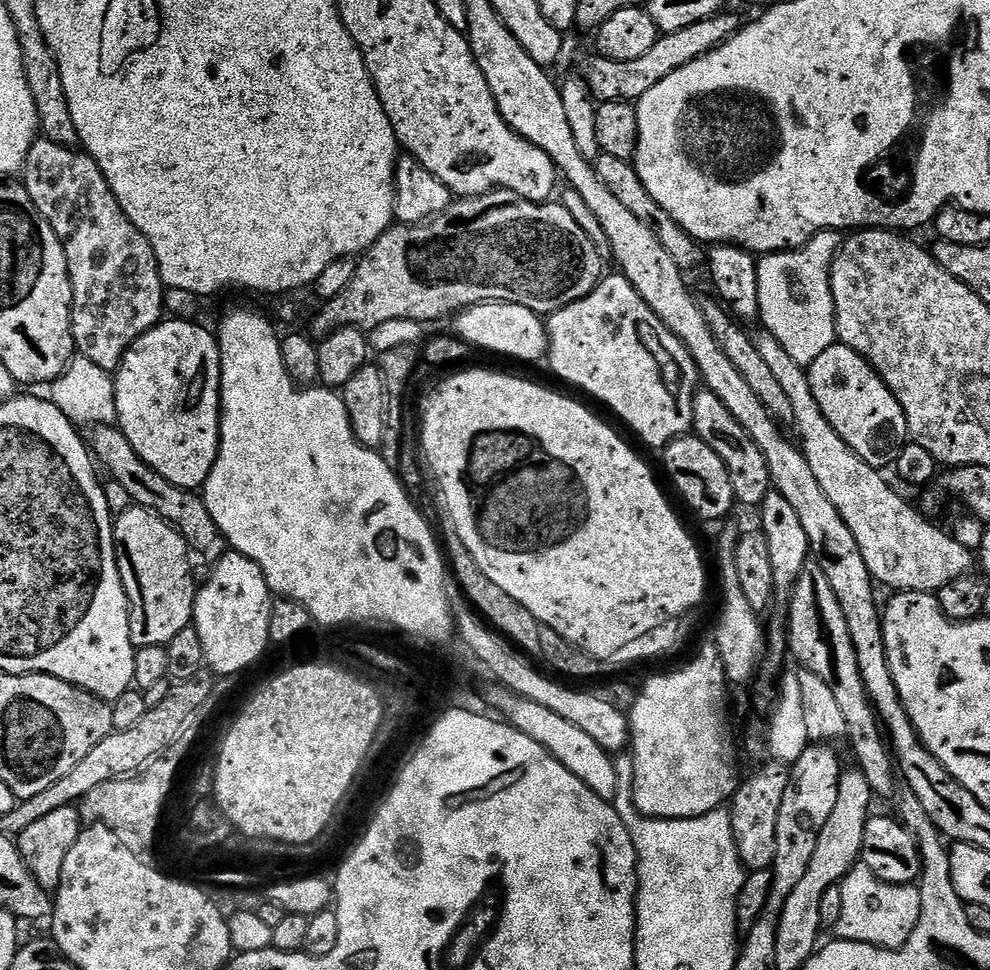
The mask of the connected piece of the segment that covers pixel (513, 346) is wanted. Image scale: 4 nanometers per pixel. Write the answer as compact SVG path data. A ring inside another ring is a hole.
M476 304L455 317L455 335L477 350L485 348L516 360L540 360L548 355L548 329L537 313L517 304Z

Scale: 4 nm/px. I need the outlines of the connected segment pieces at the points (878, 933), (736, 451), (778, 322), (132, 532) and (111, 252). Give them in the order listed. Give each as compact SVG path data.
M863 866L851 868L839 885L842 890L842 918L835 935L842 940L875 944L877 948L900 948L914 934L922 910L920 889L916 884L887 884Z
M707 390L697 391L692 432L702 442L706 442L706 446L710 446L710 450L714 450L718 458L722 458L722 466L726 466L726 474L730 474L730 486L734 486L737 505L745 504L746 507L755 509L768 497L770 481L766 458L762 458L762 450L754 446L754 438L750 438L750 434L746 434L746 430L738 426L734 414L726 410L726 406L718 399L718 394Z
M839 231L819 232L814 238L810 238L808 244L803 244L801 248L793 248L791 252L774 252L764 254L758 260L758 306L760 314L759 323L762 325L763 331L769 332L774 338L778 338L778 342L782 342L782 347L786 350L786 354L790 354L790 358L794 358L794 362L810 366L821 354L826 354L826 350L830 350L833 344L837 343L836 339L836 311L834 310L834 294L830 290L830 274L832 273L832 260L836 257L836 249L842 243L842 236Z
M139 506L115 517L112 533L118 574L128 595L128 625L136 648L168 645L178 630L193 623L198 580L192 577L187 540L158 514Z
M37 138L30 148L30 154L26 156L22 183L38 214L42 214L46 222L50 222L54 234L58 234L64 247L72 283L72 333L76 351L79 355L90 358L94 366L102 366L102 370L115 373L124 361L125 354L132 350L134 342L138 342L142 334L165 319L166 289L158 270L158 258L154 258L154 250L142 230L138 230L138 226L134 226L134 222L126 218L98 162L94 162L94 158L87 152Z

